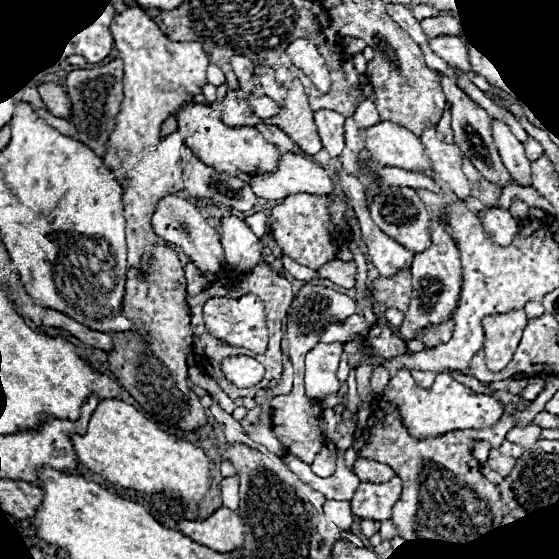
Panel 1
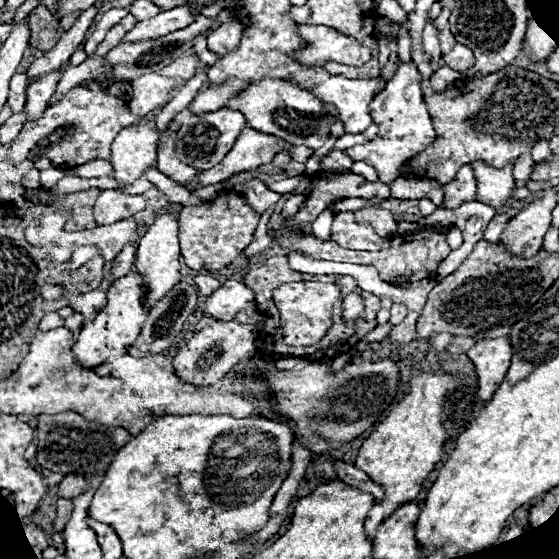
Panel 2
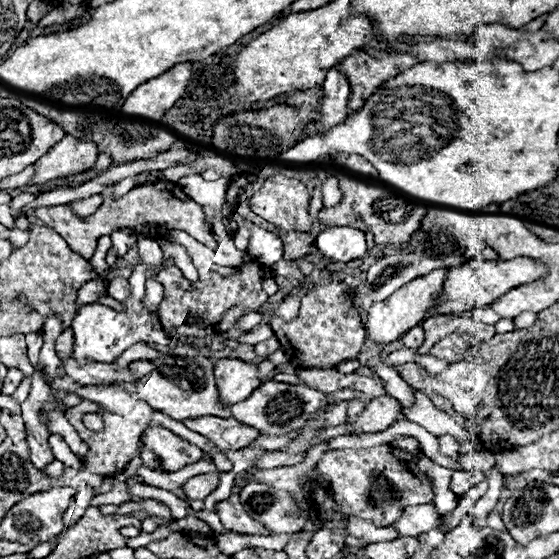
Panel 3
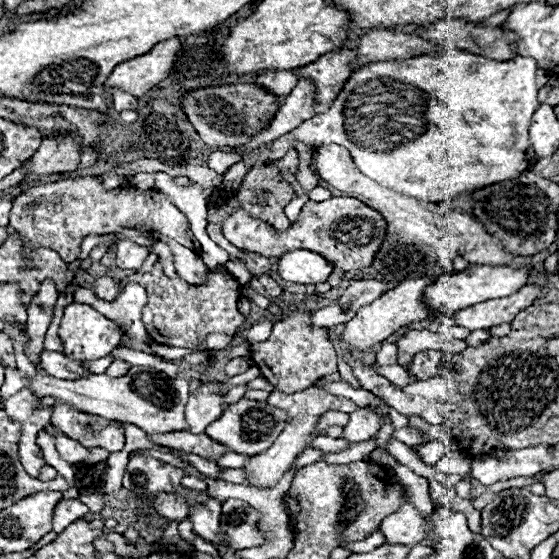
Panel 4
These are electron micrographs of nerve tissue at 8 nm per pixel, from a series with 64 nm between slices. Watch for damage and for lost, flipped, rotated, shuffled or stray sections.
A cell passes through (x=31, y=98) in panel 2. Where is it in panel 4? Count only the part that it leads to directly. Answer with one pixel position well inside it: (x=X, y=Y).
(x=407, y=527)

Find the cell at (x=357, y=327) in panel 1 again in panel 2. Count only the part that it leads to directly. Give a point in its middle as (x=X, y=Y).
(x=321, y=224)

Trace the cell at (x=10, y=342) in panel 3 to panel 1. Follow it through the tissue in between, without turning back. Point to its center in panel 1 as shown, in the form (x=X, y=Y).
(x=504, y=464)

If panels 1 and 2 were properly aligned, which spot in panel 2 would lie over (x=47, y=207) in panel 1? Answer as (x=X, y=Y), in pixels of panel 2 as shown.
(x=177, y=493)

